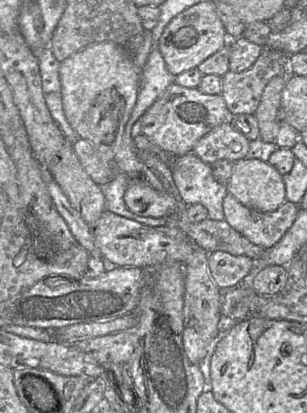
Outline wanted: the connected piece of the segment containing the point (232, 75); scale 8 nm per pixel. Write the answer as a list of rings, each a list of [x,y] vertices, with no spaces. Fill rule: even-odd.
[[[264,47],[249,69],[240,73],[228,71],[221,77],[221,95],[230,116],[255,113],[269,80],[288,70],[288,57]]]

